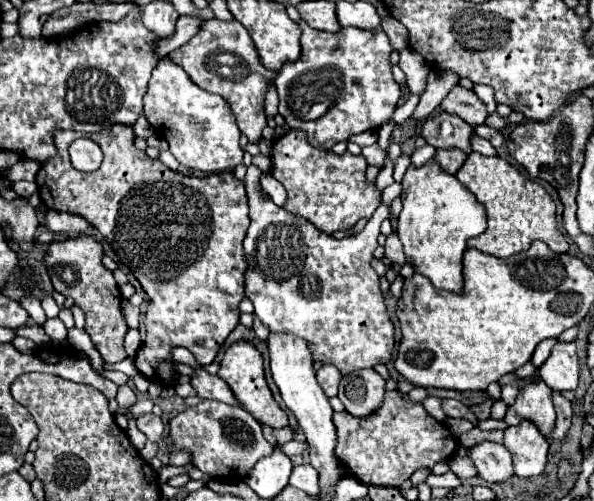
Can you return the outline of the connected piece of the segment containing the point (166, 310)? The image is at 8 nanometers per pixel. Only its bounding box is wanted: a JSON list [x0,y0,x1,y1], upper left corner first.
[35,124,249,388]

